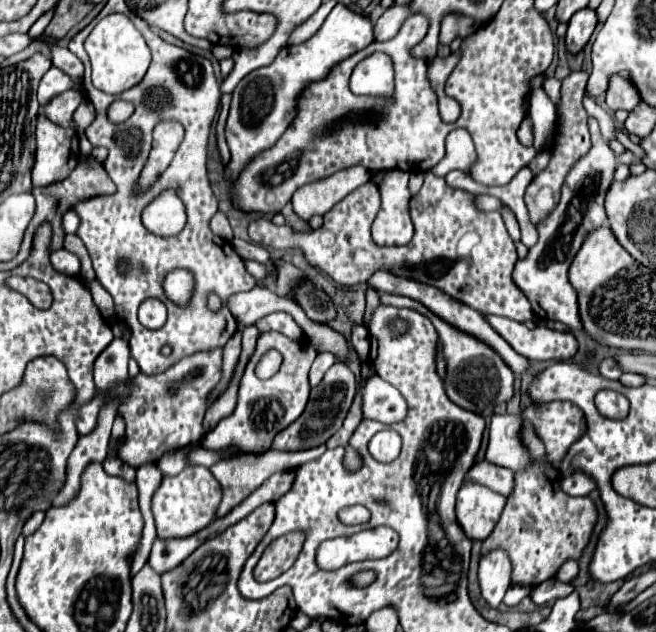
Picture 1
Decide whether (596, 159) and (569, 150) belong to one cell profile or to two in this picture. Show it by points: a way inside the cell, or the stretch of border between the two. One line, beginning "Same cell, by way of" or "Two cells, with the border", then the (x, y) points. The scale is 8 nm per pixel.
Two cells, with the border (559, 201), (559, 193), (568, 173), (592, 148), (591, 133), (587, 124), (589, 116)

